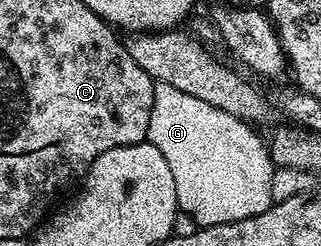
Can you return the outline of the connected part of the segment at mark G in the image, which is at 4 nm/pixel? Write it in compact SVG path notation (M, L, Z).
M173 90L155 91L147 141L167 159L175 179L179 211L192 217L197 227L223 225L224 222L255 217L274 202L276 165L265 139L262 140L255 132L253 125L208 105L208 102L200 102L200 98L192 98L192 94L180 94Z

